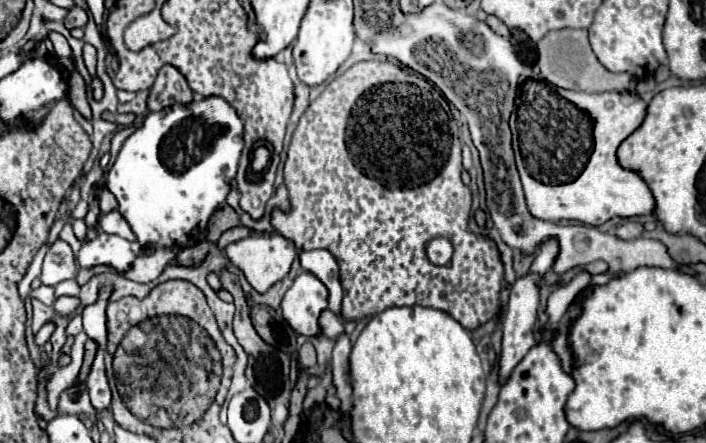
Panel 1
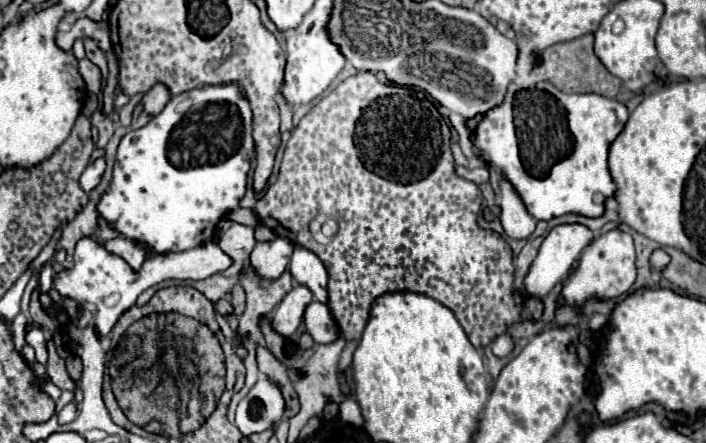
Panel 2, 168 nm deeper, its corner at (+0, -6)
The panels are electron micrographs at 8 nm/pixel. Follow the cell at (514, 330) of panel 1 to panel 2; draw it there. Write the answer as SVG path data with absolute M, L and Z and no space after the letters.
M571 223L571 225L557 225L549 231L549 235L545 237L537 259L533 261L527 277L525 277L525 285L523 285L523 293L525 295L533 295L533 297L545 297L573 267L573 263L577 261L579 253L589 245L589 241L595 237L595 233L581 225L581 223Z

